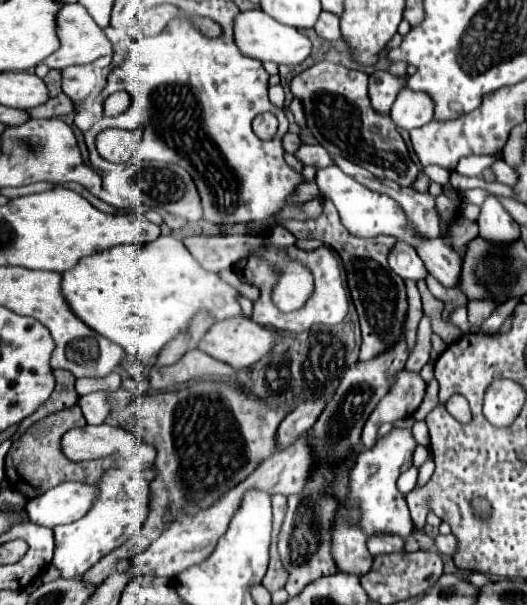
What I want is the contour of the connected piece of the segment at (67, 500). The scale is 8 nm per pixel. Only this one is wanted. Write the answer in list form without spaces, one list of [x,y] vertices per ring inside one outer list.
[[[64,482],[56,488],[50,488],[42,496],[30,500],[26,504],[26,512],[32,524],[54,528],[80,520],[90,510],[94,498],[94,486],[80,482]]]

